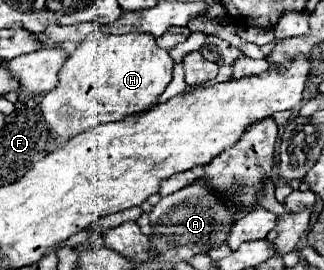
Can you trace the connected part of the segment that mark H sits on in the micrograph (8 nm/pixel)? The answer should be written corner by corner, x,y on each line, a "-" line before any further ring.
91,34
87,36
65,60
59,84
43,96
41,110
51,128
51,134
57,136
61,142
89,130
89,126
123,120
129,114
137,114
151,104
157,102
157,96
167,88
173,76
173,60
167,50
159,48
151,34
123,34
123,36
109,36
109,34

